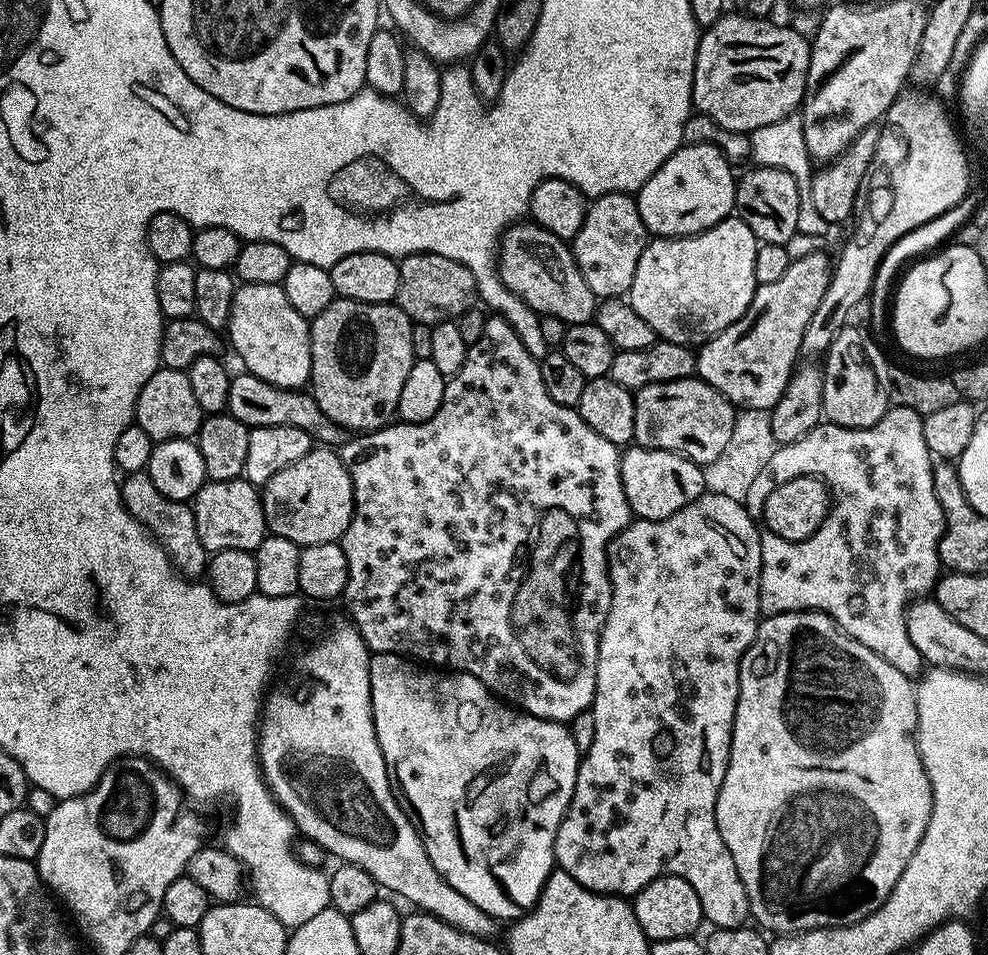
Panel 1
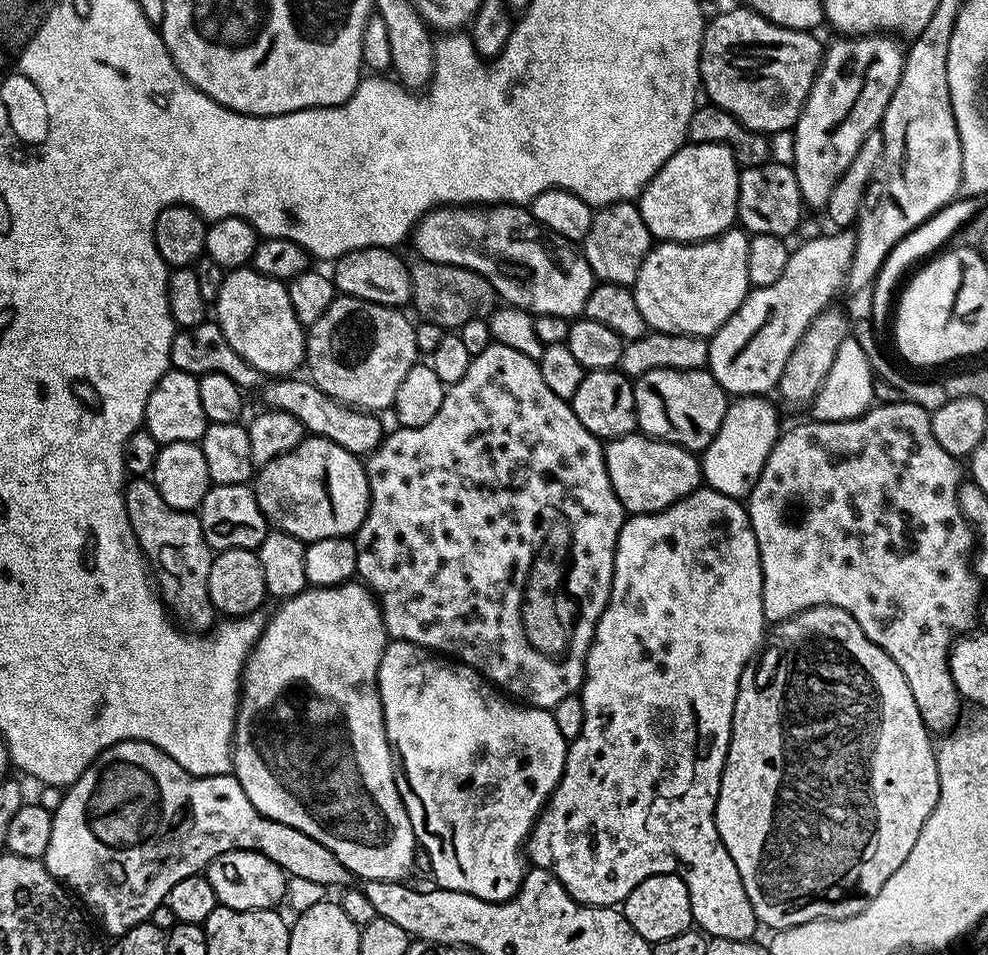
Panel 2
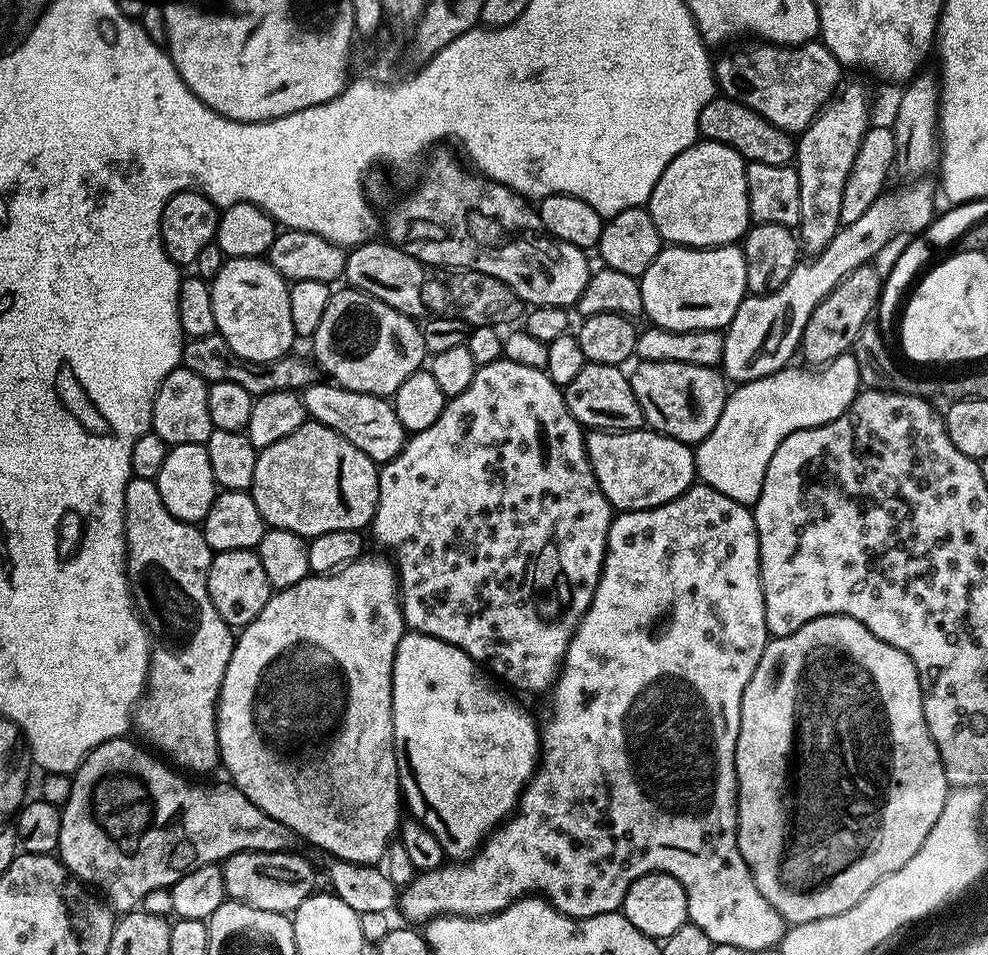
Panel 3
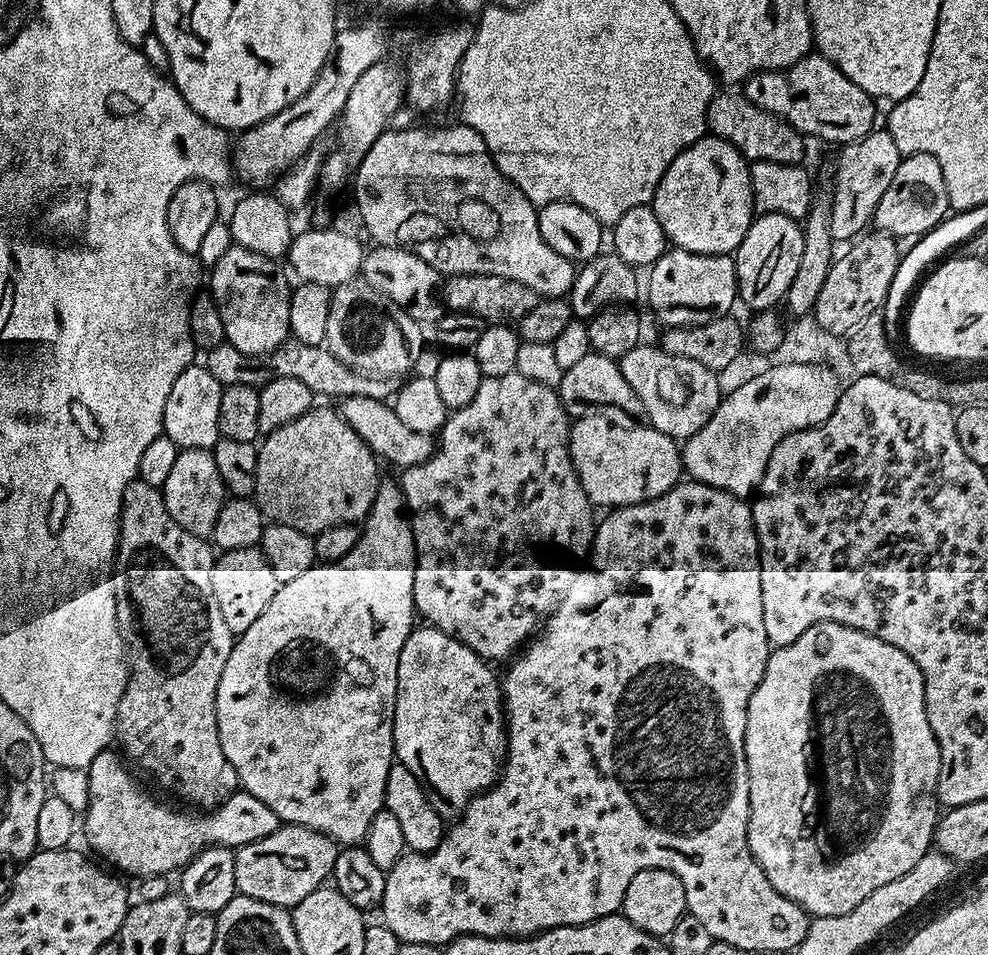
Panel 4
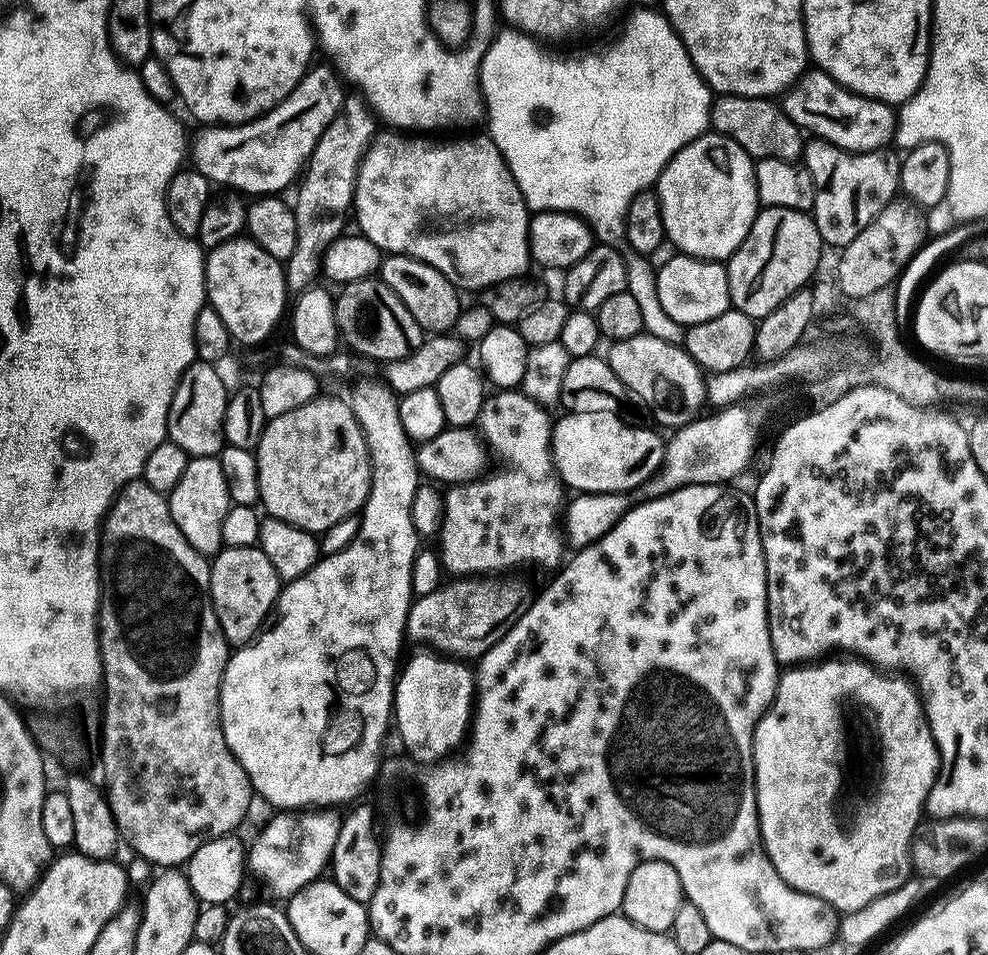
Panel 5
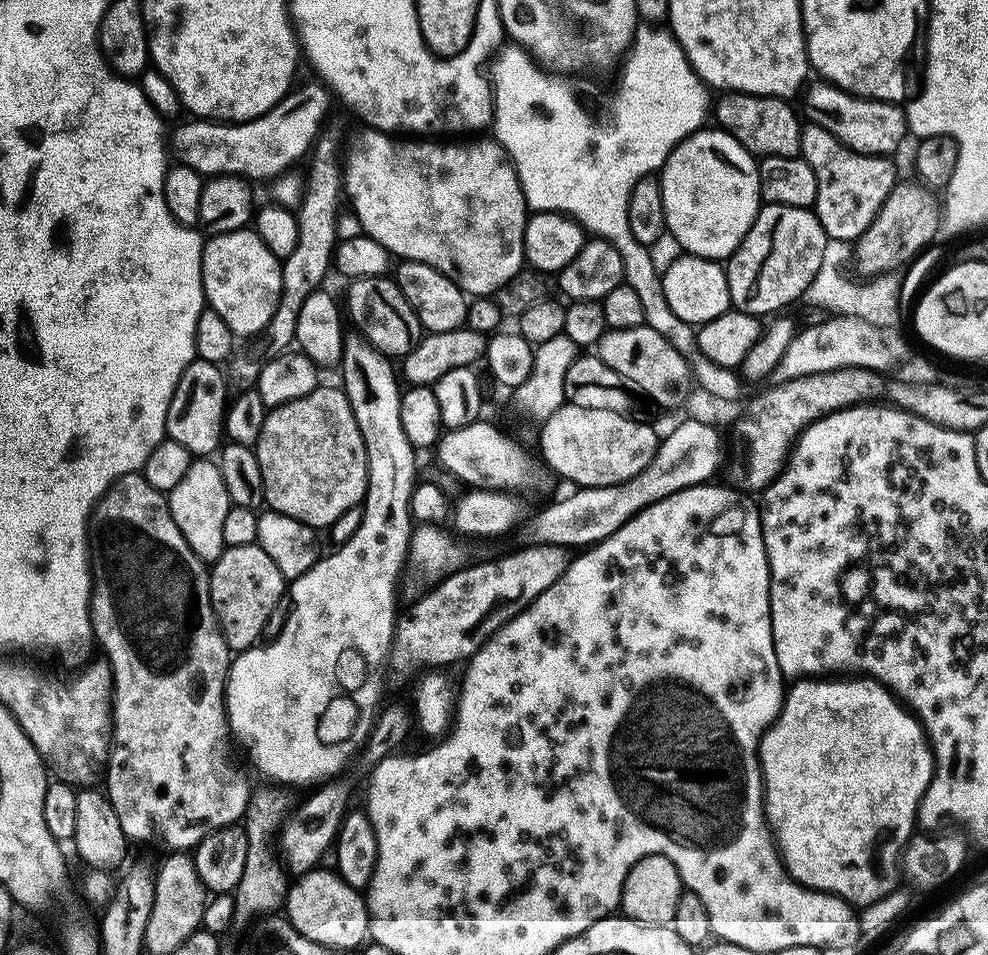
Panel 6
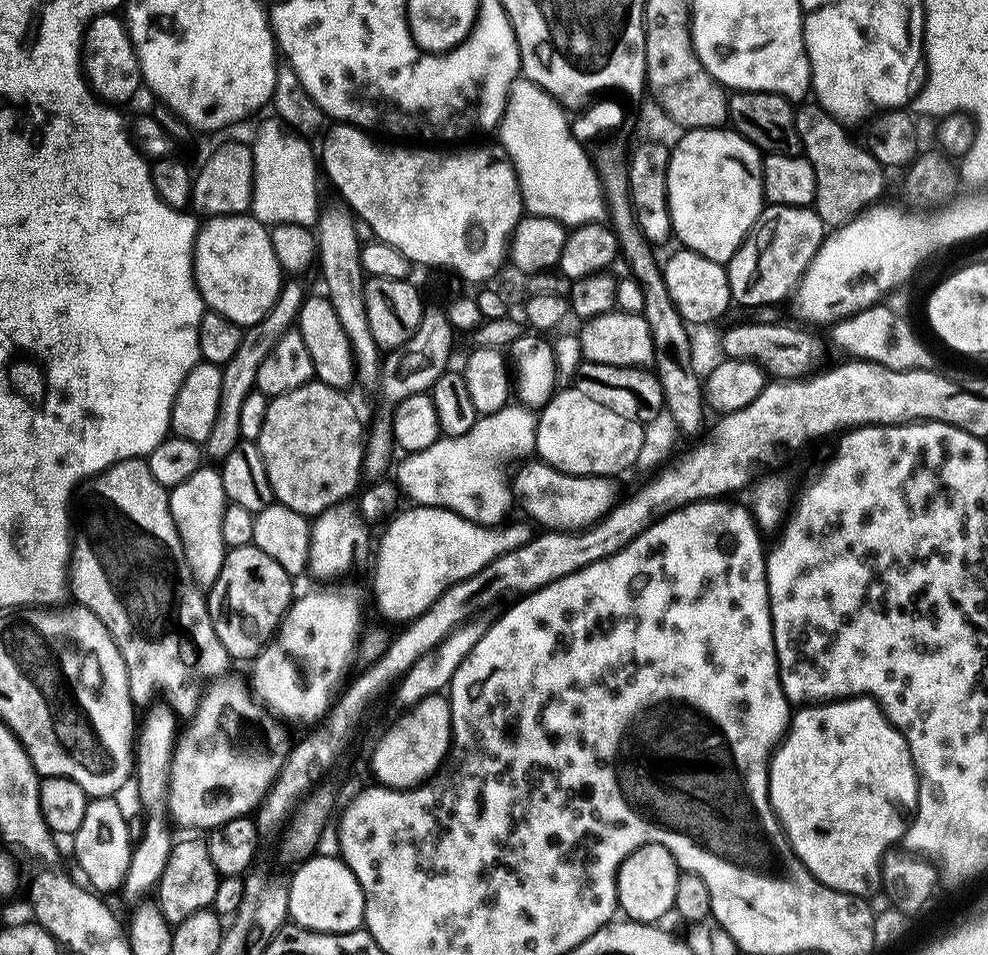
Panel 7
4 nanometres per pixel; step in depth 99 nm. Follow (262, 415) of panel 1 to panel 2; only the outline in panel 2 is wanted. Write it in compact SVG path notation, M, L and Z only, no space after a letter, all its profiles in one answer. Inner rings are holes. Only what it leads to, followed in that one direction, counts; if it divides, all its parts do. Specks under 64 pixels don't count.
M274 378L259 389L258 395L264 399L265 409L282 410L286 414L294 414L302 422L305 433L321 436L330 442L338 442L355 456L364 458L379 446L386 435L386 428L380 425L381 417L371 412L361 412L349 404L340 404L334 398L327 396L311 379Z

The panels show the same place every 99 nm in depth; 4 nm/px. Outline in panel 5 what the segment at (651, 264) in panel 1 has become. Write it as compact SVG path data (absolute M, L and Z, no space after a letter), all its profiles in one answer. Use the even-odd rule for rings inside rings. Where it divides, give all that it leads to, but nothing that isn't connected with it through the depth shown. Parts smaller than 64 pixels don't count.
M675 254L656 273L658 302L674 322L685 326L701 324L728 311L728 270L723 263Z

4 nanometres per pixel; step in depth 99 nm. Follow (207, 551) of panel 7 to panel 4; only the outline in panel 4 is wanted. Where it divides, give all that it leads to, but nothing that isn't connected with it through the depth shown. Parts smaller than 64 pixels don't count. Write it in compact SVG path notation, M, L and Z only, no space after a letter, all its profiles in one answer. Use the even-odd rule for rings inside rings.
M186 448L180 451L170 470L170 478L166 478L164 487L166 510L170 510L170 518L178 522L190 534L211 537L214 522L222 510L226 499L224 483L218 474L218 466L214 462L211 451L207 448Z

